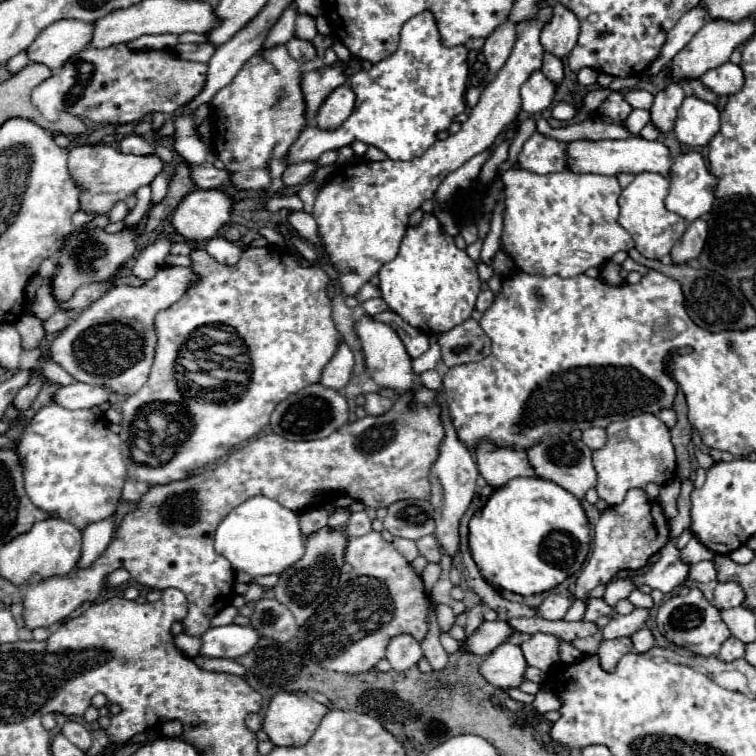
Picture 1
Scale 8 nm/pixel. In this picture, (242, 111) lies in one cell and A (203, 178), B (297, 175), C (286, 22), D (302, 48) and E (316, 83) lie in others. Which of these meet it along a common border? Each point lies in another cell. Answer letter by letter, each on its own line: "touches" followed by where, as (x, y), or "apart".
A: touches (230, 174)
B: touches (281, 176)
C: touches (273, 47)
D: touches (291, 56)
E: touches (303, 98)

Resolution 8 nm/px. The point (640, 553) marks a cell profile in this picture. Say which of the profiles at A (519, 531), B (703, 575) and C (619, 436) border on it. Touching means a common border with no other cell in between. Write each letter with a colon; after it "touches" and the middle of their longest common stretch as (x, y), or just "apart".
A: touches (586, 556)
B: apart
C: touches (625, 496)

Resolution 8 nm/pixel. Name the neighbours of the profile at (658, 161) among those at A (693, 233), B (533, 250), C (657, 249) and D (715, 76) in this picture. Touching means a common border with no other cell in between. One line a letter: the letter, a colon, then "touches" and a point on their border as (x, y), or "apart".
A: apart
B: touches (590, 172)
C: touches (652, 171)
D: apart

